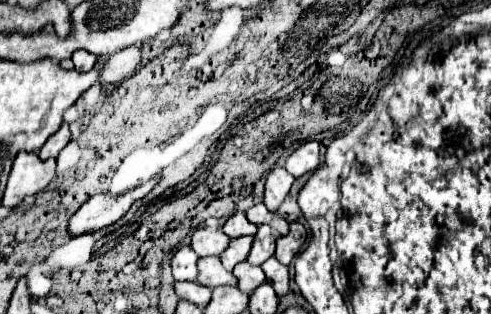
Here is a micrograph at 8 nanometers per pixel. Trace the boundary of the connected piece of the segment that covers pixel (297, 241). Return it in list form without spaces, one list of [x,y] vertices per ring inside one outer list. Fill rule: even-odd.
[[[292,222],[290,224],[290,232],[282,238],[276,240],[276,258],[282,262],[282,264],[290,264],[292,258],[300,252],[302,244],[306,240],[306,230],[302,224],[298,222]]]

